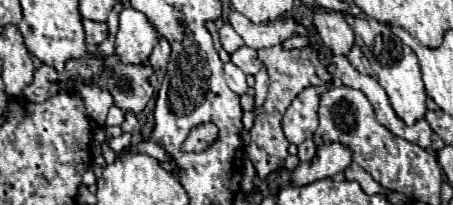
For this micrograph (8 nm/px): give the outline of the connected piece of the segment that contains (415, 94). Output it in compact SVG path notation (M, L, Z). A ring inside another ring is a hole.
M351 17L351 27L355 31L357 45L361 47L363 55L367 57L367 61L371 63L371 67L377 75L377 81L387 91L397 117L405 125L413 125L415 121L423 119L425 111L427 111L427 93L425 93L425 87L421 81L419 61L417 61L417 55L413 53L413 49L407 47L399 37L395 37L389 27L377 23L375 19Z

